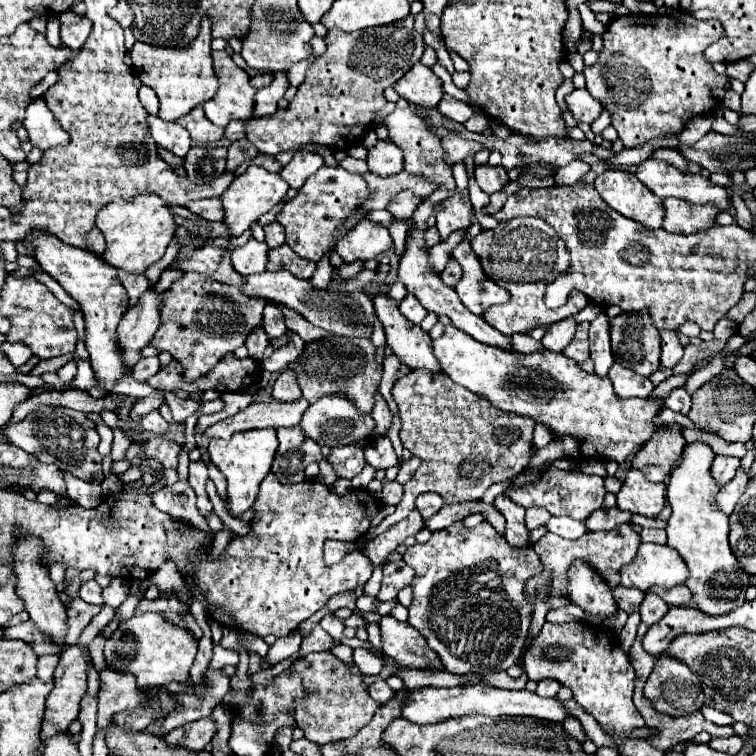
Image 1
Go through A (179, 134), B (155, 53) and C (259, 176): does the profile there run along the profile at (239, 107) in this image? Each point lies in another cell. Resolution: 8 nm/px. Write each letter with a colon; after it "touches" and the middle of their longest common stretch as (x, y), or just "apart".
A: apart
B: touches (216, 77)
C: apart

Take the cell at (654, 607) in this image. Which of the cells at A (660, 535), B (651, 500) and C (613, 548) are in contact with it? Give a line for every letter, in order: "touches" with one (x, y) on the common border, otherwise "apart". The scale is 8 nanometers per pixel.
A: apart
B: apart
C: apart

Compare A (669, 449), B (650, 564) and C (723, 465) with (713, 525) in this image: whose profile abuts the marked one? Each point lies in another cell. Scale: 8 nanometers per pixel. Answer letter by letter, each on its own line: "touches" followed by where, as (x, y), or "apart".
A: touches (676, 464)
B: touches (682, 559)
C: touches (713, 474)

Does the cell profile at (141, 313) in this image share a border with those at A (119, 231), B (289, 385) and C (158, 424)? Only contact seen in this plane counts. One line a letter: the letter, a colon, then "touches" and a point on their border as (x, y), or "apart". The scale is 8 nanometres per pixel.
A: apart
B: apart
C: apart

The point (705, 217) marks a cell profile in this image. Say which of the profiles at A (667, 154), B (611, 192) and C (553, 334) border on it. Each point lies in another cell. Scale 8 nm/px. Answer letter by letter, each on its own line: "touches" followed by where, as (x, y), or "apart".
A: apart
B: touches (663, 213)
C: apart

